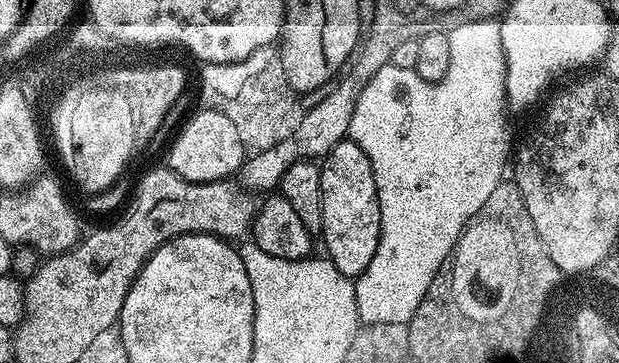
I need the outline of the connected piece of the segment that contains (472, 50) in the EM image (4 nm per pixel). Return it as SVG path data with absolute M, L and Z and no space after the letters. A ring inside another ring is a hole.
M496 20L466 21L461 25L448 30L451 43L451 67L447 67L447 75L444 80L435 85L419 79L416 69L404 69L393 64L383 66L367 83L367 87L361 89L357 97L355 109L351 115L351 127L349 137L367 155L371 163L371 171L375 175L375 187L379 195L379 219L381 220L381 234L379 235L379 247L375 251L375 259L367 263L367 271L363 271L353 282L355 287L355 307L357 319L364 324L397 323L409 324L419 310L419 305L427 295L431 283L437 272L444 267L449 258L453 256L453 248L461 237L461 232L468 227L473 216L491 199L491 191L502 184L501 172L505 169L505 113L507 114L507 102L505 100L505 56L501 47L501 27Z

